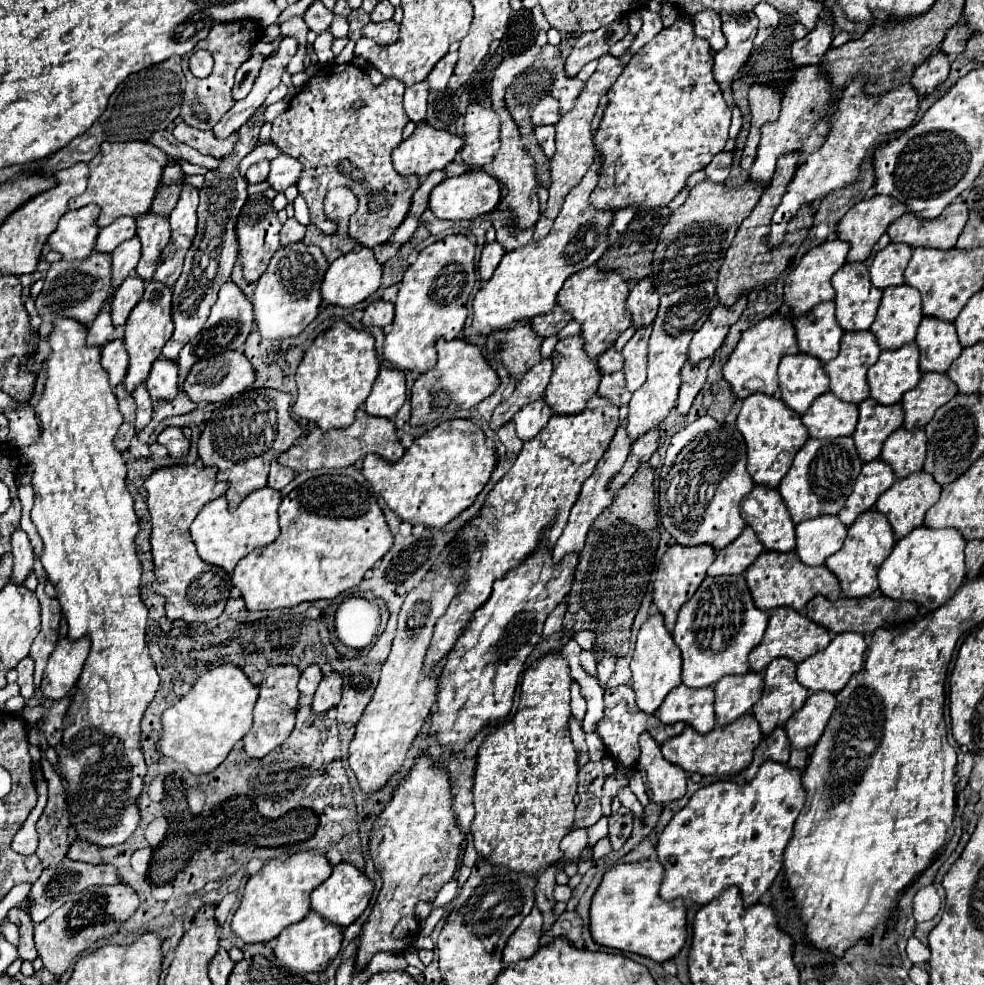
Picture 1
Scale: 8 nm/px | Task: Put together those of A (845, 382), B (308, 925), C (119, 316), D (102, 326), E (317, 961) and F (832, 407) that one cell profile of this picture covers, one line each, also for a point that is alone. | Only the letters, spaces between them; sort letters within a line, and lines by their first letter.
A
B E
C
D
F

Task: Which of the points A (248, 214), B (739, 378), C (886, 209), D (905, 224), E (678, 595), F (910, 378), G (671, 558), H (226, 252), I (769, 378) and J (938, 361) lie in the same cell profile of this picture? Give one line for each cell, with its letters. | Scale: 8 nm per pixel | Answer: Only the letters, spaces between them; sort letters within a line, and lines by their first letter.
A
B I
C
D
E G
F
H
J

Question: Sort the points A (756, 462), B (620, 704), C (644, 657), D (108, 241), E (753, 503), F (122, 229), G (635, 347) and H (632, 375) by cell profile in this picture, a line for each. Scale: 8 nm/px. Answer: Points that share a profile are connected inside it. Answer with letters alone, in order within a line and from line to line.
A
B
C
D F
E
G H

